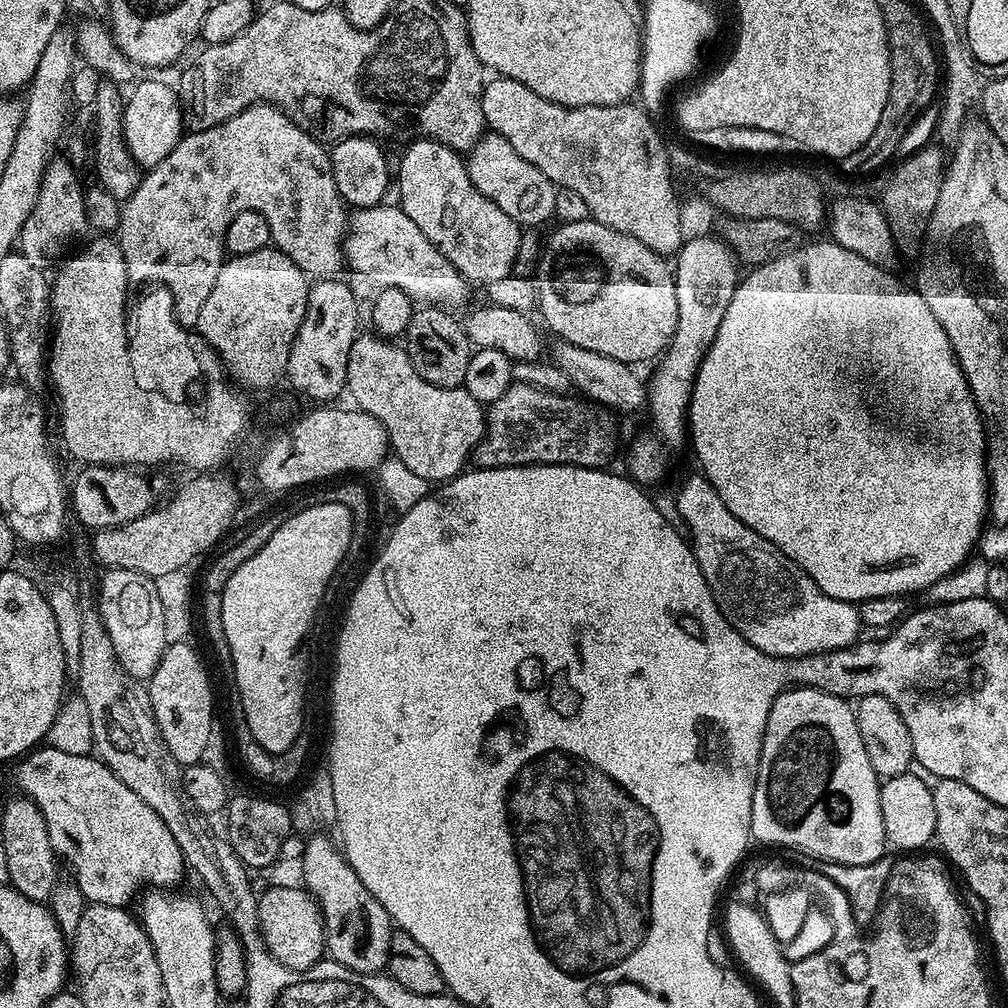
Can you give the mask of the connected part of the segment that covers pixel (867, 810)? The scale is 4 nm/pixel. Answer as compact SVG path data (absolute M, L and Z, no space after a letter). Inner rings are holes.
M793 686L780 693L766 722L752 799L751 839L800 848L821 861L854 866L874 862L886 852L881 783L874 766L870 766L866 746L862 746L853 705L845 697L831 696L817 688Z

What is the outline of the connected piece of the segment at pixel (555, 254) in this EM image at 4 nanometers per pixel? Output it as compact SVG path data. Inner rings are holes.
M594 219L561 223L543 241L540 249L540 260L536 263L534 273L534 291L536 293L536 308L544 319L544 324L553 333L553 337L570 342L574 346L582 346L586 350L594 350L594 354L602 354L606 358L618 358L618 362L639 366L643 360L655 361L671 344L678 326L678 294L676 293L676 278L669 261L660 256L650 246L642 246L638 238L630 238L630 234L622 234L618 230L610 230L610 226L602 226Z

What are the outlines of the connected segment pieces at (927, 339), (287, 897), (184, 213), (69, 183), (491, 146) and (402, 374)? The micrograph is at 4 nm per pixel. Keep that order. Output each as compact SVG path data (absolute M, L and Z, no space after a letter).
M825 238L821 244L808 244L796 248L792 252L782 254L765 264L755 265L748 277L741 279L734 290L734 298L730 298L730 306L726 306L726 318L722 318L722 326L718 326L718 334L710 346L710 350L705 354L704 361L700 364L700 369L696 371L696 381L692 387L692 401L688 403L687 427L690 429L690 444L696 451L696 460L700 463L699 471L718 490L718 498L726 502L726 510L738 518L750 530L762 534L766 542L778 546L786 558L790 558L822 590L822 594L830 594L830 598L847 600L849 602L859 602L870 598L886 598L887 596L899 596L901 598L911 597L911 592L923 593L928 588L935 585L942 578L946 578L951 572L959 568L966 560L973 555L974 549L980 543L980 535L986 528L986 517L990 512L990 489L988 486L988 458L986 455L986 429L984 418L981 416L974 394L966 382L966 374L962 374L962 366L954 354L954 346L950 346L950 338L946 338L946 330L942 330L942 325L938 323L938 318L934 318L934 313L930 306L921 298L915 287L899 284L891 275L887 268L879 268L866 258L858 258L851 250L846 250L842 245Z
M303 887L268 888L258 896L258 922L264 947L282 966L290 970L306 970L317 964L326 952L324 943L324 916L316 904L316 897L310 895Z
M257 102L250 105L246 110L239 112L234 118L214 126L210 130L201 132L188 132L158 162L158 166L147 169L140 177L138 190L130 199L123 201L120 209L120 224L118 229L118 243L122 254L124 255L124 268L128 271L129 281L133 285L146 284L144 286L163 286L168 288L173 296L173 314L181 327L192 330L195 329L198 322L198 314L202 314L202 305L206 303L206 298L210 290L214 290L214 281L218 279L218 270L224 265L226 259L226 249L224 247L224 235L234 222L234 218L243 212L262 212L267 215L270 234L272 235L272 244L285 252L291 260L298 265L309 277L322 280L331 280L341 275L340 271L345 271L346 261L344 259L344 237L348 231L350 223L350 212L346 207L343 197L338 194L338 186L334 186L334 174L332 173L332 161L330 159L329 149L307 128L299 128L285 112L280 108L275 108L273 104Z
M53 158L44 171L38 202L34 202L34 210L30 210L30 218L26 218L18 241L20 255L38 269L47 269L47 264L55 265L69 251L67 248L71 246L72 239L82 235L89 227L84 205L86 190L80 186L76 174L77 169L64 158Z
M494 131L480 137L480 141L467 153L466 163L470 182L483 196L490 198L498 210L510 214L510 218L521 226L540 226L555 217L554 196L557 185L553 184L538 166L530 166L506 138L502 138Z
M377 334L369 335L357 335L354 346L350 346L346 392L352 395L351 403L382 422L391 451L406 462L418 478L426 478L429 482L453 480L465 471L484 436L485 405L470 398L463 386L439 388L426 382L426 378L414 370L407 351L399 343Z

